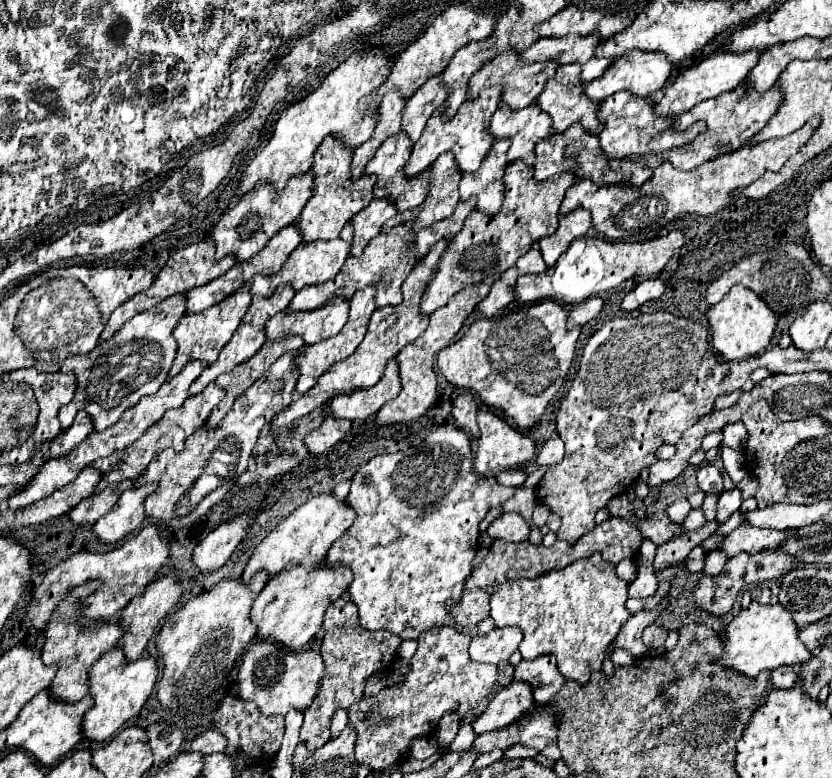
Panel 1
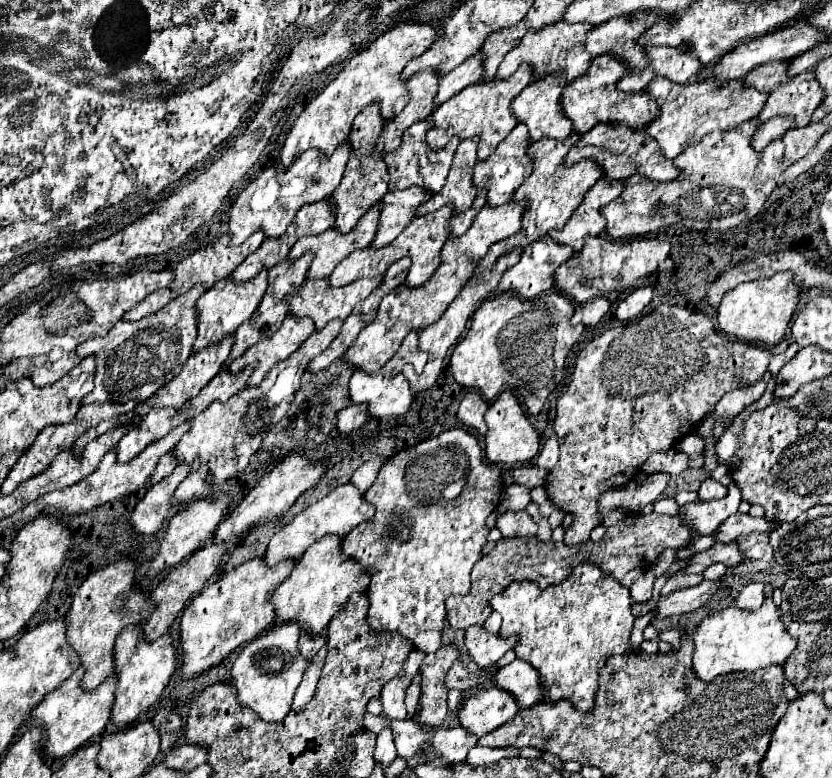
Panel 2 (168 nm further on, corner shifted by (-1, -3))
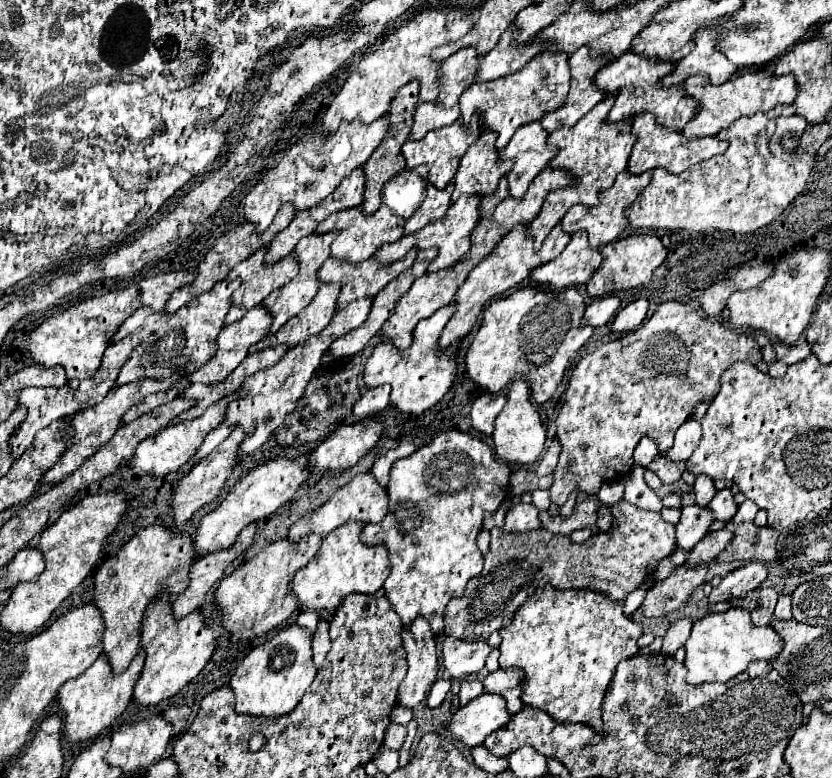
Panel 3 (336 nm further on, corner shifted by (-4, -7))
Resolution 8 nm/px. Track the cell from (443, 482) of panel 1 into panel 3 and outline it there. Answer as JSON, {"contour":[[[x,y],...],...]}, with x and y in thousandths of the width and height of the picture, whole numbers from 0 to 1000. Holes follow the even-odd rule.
{"contour":[[[553,553],[531,555],[495,586],[474,594],[466,620],[469,656],[459,671],[440,674],[435,697],[466,702],[471,735],[462,758],[486,805],[510,792],[524,817],[531,812],[536,776],[555,766],[563,746],[579,735],[582,715],[572,704],[572,689],[582,658],[594,658],[608,640],[613,609],[611,596],[596,591],[587,571]]]}

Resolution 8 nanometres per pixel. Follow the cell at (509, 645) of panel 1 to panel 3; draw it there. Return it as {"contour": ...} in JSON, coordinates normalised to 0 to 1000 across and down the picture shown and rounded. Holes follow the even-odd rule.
{"contour":[[[536,817],[531,825],[534,856],[543,871],[558,871],[577,864],[589,838],[591,830],[587,825],[555,825],[543,817]]]}

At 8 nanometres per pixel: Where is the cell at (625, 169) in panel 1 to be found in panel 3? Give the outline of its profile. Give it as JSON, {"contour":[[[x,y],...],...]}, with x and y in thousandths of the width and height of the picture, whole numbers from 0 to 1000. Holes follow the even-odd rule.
{"contour":[[[769,144],[762,149],[760,157],[760,172],[767,175],[767,183],[760,193],[760,201],[755,206],[755,219],[760,224],[772,224],[776,219],[786,219],[786,216],[800,216],[808,224],[817,224],[822,219],[827,219],[829,213],[856,203],[861,198],[868,198],[875,190],[875,183],[865,180],[863,175],[849,175],[849,177],[825,177],[813,167],[803,167],[800,162],[791,162],[786,147],[779,144]]]}

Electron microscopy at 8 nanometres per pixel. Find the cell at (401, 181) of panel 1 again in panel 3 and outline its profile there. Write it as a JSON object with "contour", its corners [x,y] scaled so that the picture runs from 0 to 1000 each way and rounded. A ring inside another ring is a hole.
{"contour":[[[570,147],[565,159],[548,154],[541,162],[534,162],[534,165],[526,165],[526,167],[512,172],[512,177],[507,177],[507,180],[490,180],[483,188],[483,198],[488,203],[488,216],[495,219],[495,216],[502,216],[502,213],[514,213],[514,234],[519,234],[526,242],[536,242],[538,234],[546,229],[555,201],[560,198],[565,185],[577,175],[577,170],[579,170],[577,149]]]}

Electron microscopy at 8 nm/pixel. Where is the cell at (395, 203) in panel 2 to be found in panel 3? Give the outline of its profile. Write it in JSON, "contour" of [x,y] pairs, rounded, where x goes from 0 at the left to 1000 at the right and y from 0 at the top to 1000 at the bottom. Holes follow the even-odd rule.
{"contour":[[[541,234],[534,244],[526,244],[524,239],[517,239],[517,237],[514,237],[512,257],[510,257],[507,265],[488,283],[488,288],[486,288],[486,301],[498,301],[498,298],[505,296],[507,290],[512,290],[517,283],[531,280],[531,275],[536,275],[538,265],[541,265],[541,254],[543,254],[543,234]]]}

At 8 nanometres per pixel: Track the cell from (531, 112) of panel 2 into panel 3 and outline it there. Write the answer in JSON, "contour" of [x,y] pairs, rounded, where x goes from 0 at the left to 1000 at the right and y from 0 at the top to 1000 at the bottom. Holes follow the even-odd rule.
{"contour":[[[700,59],[700,64],[690,67],[685,72],[685,93],[688,93],[688,113],[683,121],[680,134],[656,147],[649,157],[659,170],[666,170],[671,165],[685,165],[690,162],[700,149],[704,149],[721,129],[726,129],[726,118],[714,108],[716,93],[733,80],[733,72],[712,72],[707,59]]]}

